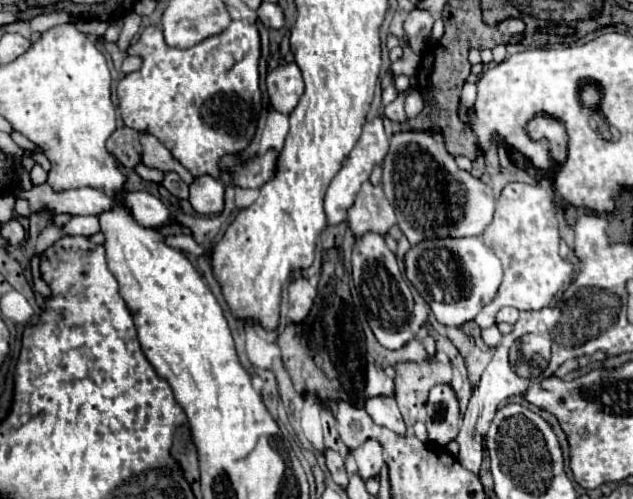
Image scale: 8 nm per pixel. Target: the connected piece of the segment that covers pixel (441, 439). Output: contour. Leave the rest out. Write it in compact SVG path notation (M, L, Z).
M437 385L427 401L427 435L429 441L445 447L459 433L459 403L449 385Z

